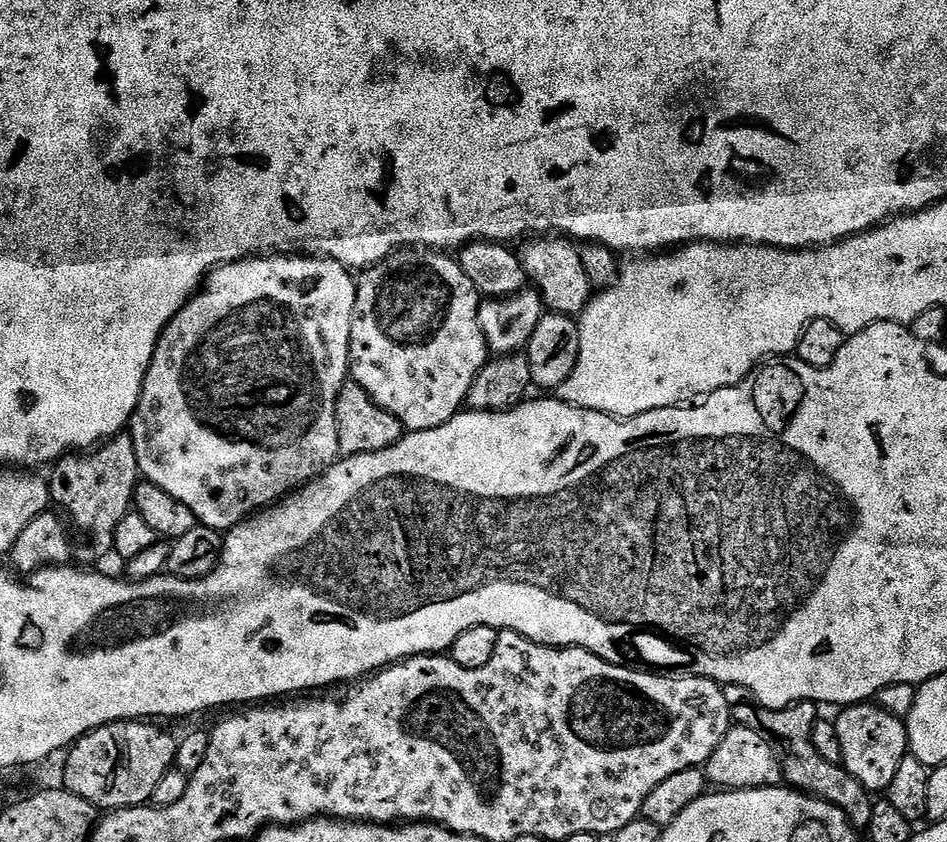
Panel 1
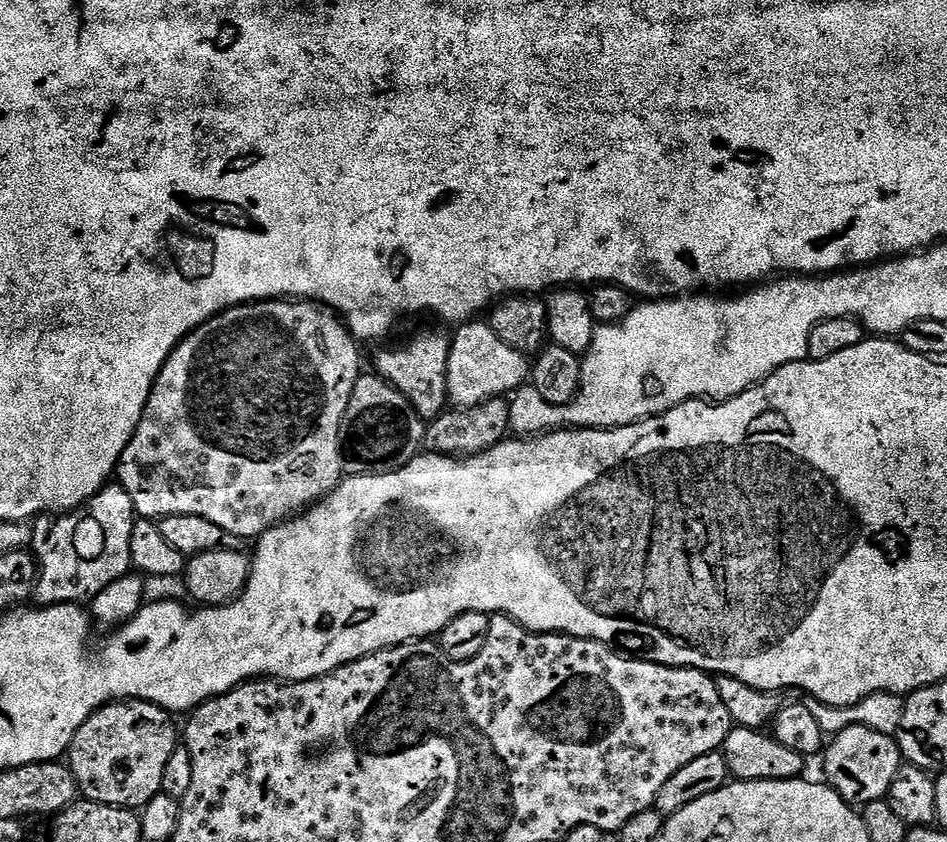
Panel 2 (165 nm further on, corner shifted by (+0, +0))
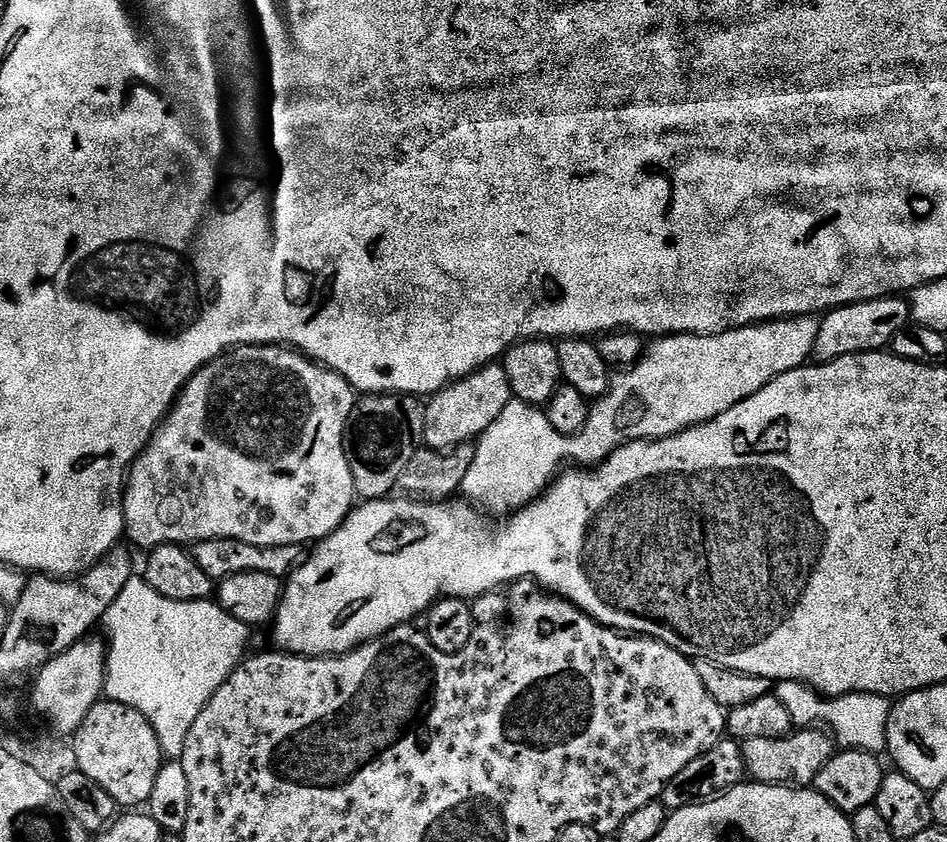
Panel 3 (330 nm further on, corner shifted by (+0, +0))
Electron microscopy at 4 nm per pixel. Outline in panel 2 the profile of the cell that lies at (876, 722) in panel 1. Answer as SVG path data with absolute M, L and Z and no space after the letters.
M855 724L841 728L827 741L822 753L823 760L824 772L828 775L826 780L831 788L848 804L863 806L887 797L890 782L894 782L894 774L898 774L900 769L902 753L893 737Z

